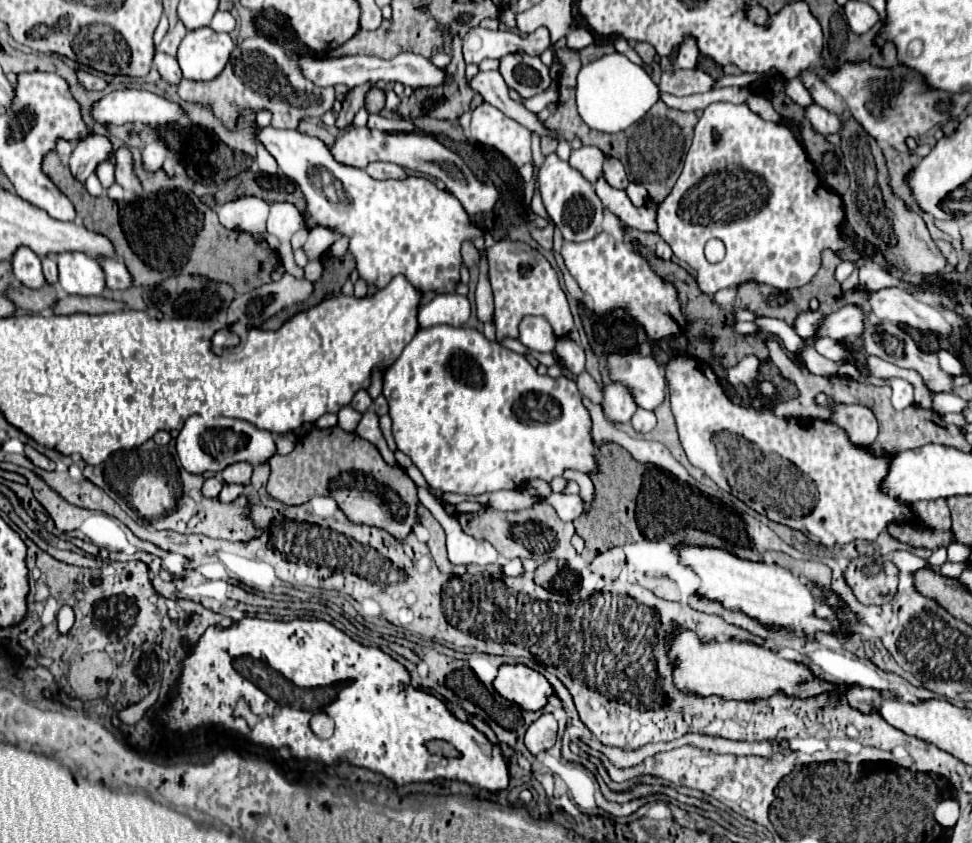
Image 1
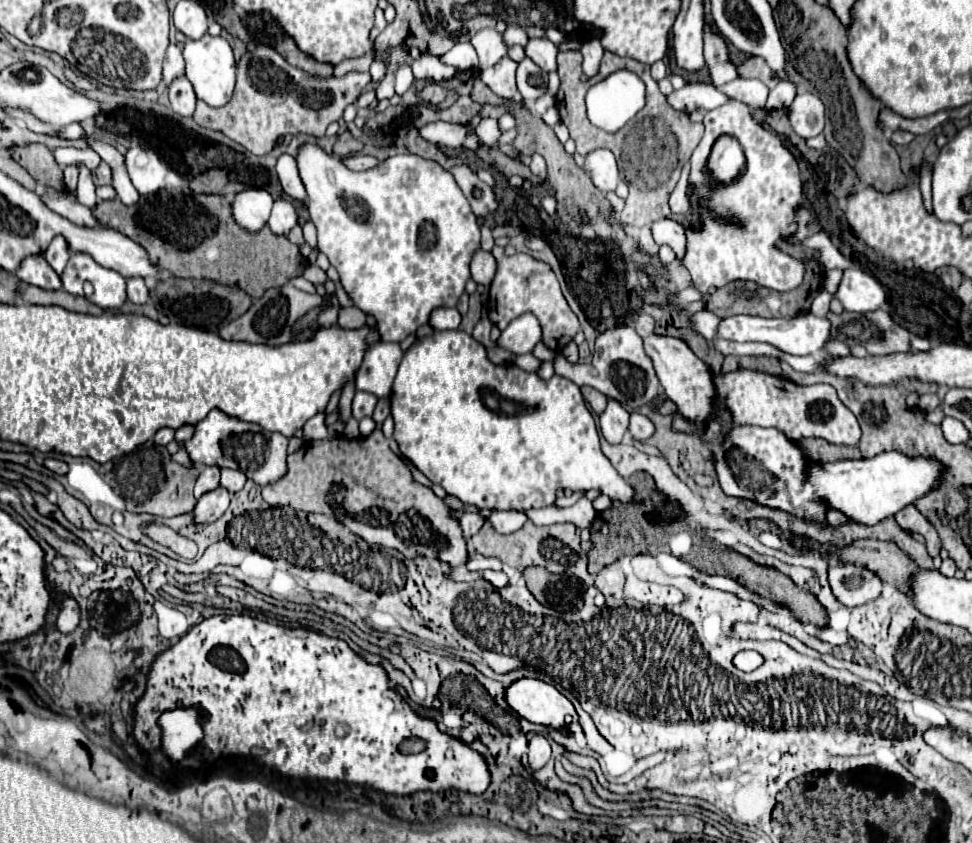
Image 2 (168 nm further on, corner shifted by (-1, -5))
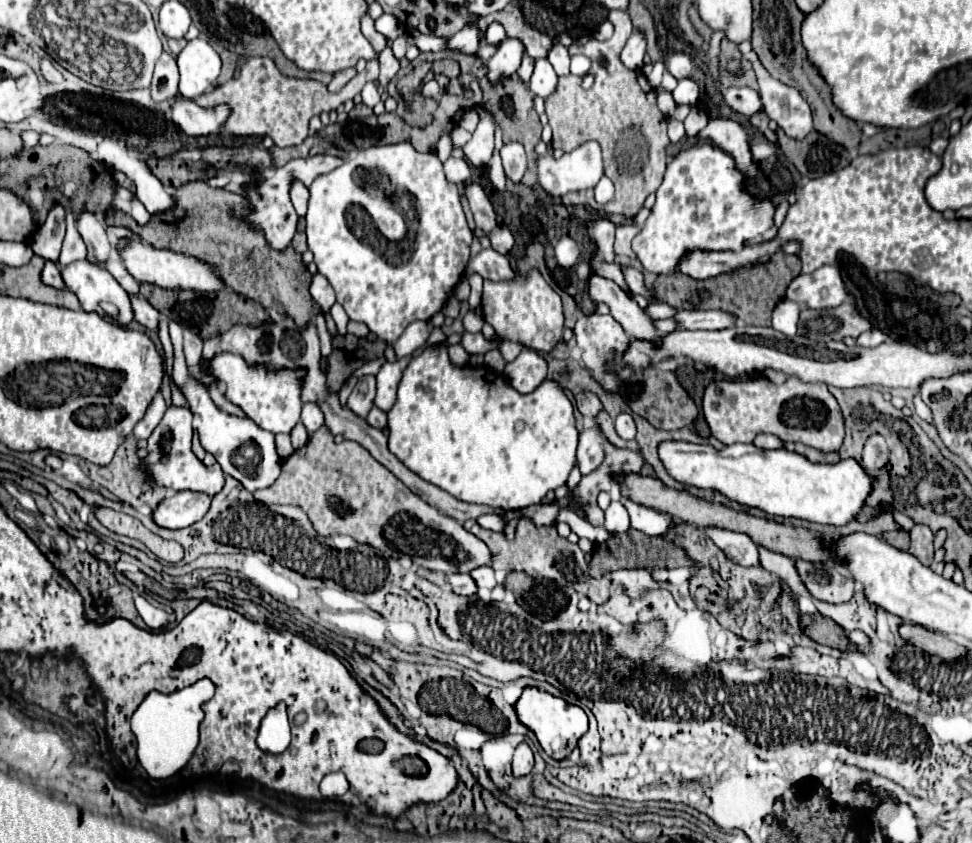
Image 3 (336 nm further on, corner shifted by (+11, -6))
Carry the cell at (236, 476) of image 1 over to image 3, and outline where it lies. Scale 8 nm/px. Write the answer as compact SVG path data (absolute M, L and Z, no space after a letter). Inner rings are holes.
M170 406L162 422L156 426L154 434L148 438L148 458L144 460L144 466L150 472L150 476L156 480L156 484L168 490L198 490L214 496L224 488L224 472L218 464L204 466L196 460L191 449L192 432L194 430L192 430L190 410Z

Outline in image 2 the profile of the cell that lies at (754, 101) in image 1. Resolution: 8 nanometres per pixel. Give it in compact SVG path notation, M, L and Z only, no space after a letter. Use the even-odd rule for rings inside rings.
M704 81L686 83L682 89L668 95L668 103L674 109L688 111L688 113L694 111L694 109L710 111L710 109L720 107L722 103L726 103L728 100L729 97L720 93L712 83L704 83Z

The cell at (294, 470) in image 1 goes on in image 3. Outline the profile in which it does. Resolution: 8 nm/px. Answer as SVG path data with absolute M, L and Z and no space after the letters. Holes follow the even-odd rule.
M326 426L310 434L308 444L298 448L292 456L288 456L282 462L282 474L278 476L278 480L270 488L256 490L254 498L266 506L270 504L300 506L308 514L310 522L314 524L320 536L348 534L356 542L378 548L386 558L390 558L392 554L408 554L414 564L428 570L452 574L452 572L470 572L478 566L490 564L490 550L486 550L484 542L480 542L474 534L466 532L462 524L440 514L438 510L428 506L420 496L412 494L390 470L378 464L370 456L370 452L358 446L356 442L342 440L340 444L336 444Z

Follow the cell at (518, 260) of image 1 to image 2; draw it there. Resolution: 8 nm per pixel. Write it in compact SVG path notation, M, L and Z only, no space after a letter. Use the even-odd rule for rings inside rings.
M498 245L492 249L492 253L498 261L498 271L490 285L490 301L488 301L490 321L494 325L498 325L500 329L506 329L506 325L512 319L520 317L522 313L534 313L544 331L544 345L552 351L562 351L578 333L580 323L578 323L578 317L574 315L574 311L570 309L570 305L566 303L566 299L560 291L560 283L558 283L554 271L550 269L550 265L544 261L538 261L526 253L516 253L512 257L506 257L504 249Z

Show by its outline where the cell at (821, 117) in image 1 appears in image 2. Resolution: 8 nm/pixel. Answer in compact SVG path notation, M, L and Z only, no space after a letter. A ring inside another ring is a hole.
M796 93L788 107L788 119L796 135L816 137L824 129L824 103L812 93Z

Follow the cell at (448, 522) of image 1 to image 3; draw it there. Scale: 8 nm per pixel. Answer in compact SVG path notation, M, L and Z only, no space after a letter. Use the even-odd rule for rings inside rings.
M478 566L470 572L470 576L476 580L478 590L484 591L484 604L489 604L491 591L496 586L494 570L490 566Z

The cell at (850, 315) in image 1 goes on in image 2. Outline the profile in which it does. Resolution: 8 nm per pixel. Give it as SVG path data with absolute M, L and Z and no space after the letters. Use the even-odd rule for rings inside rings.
M800 313L796 317L780 317L780 319L768 319L758 315L730 315L720 319L718 335L732 341L766 341L776 345L778 349L792 353L792 355L814 355L818 353L830 335L830 321L826 317L814 317L812 313Z

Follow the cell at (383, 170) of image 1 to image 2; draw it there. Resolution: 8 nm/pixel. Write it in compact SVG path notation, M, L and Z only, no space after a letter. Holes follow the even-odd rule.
M354 155L354 157L342 159L342 163L354 171L366 171L366 169L372 169L374 165L378 165L378 159L374 159L370 155Z

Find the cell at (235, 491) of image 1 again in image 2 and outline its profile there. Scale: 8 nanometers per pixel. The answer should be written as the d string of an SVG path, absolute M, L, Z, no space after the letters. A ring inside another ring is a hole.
M224 487L206 491L198 499L198 503L196 503L194 511L192 511L194 523L196 525L204 525L204 523L216 521L228 509L228 503L230 503L230 493Z

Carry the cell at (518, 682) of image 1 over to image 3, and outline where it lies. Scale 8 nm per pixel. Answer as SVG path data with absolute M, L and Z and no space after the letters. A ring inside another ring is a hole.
M524 688L518 702L514 704L514 708L516 708L518 720L536 734L544 752L556 760L566 758L576 748L580 736L588 730L588 718L582 708L572 706L566 700L556 698L556 696L542 692L538 688Z

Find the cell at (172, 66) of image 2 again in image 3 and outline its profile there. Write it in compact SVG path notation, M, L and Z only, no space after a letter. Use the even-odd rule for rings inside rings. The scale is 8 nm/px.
M164 52L154 70L152 78L152 100L162 102L178 96L178 68L176 68L176 56L170 52Z

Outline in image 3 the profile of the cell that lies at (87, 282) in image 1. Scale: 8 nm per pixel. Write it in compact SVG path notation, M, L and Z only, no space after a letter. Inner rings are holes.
M82 260L82 262L72 262L64 268L60 268L60 274L62 274L62 280L64 280L64 286L74 292L82 304L82 308L86 312L96 312L100 314L102 318L110 318L122 326L130 324L132 322L132 308L130 308L130 300L128 300L128 294L126 290L114 280L114 276L110 272L106 272L104 268L88 262L88 260Z

